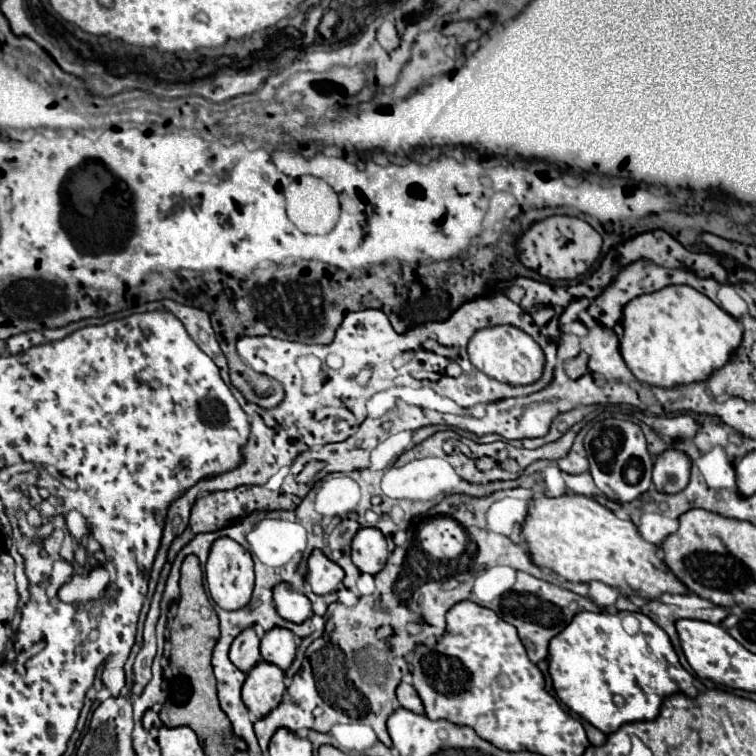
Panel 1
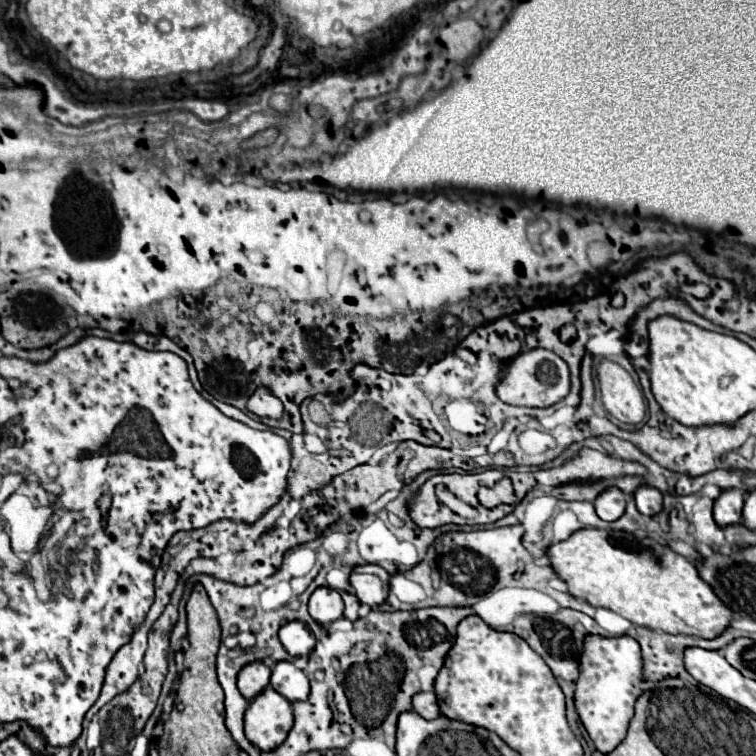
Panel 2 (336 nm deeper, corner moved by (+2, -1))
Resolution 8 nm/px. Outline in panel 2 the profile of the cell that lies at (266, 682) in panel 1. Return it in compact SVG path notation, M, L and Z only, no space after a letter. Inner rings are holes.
M267 686L245 710L245 736L259 750L273 750L285 742L293 726L291 702Z

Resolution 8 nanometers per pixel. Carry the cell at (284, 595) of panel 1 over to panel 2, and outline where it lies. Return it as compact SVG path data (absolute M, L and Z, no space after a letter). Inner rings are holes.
M291 620L279 628L279 640L285 646L285 650L291 656L305 656L315 648L315 636L309 632L309 628L299 622Z

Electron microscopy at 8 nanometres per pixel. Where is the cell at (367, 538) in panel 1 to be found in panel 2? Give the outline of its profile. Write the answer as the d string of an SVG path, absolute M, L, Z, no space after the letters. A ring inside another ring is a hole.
M371 564L355 566L351 572L351 586L357 594L357 598L369 606L383 604L389 592L389 584L385 578L381 578Z

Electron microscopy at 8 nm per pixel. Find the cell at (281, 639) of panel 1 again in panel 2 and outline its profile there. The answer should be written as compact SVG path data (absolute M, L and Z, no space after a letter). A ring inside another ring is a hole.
M279 660L271 670L271 688L291 702L305 700L309 694L309 680L303 670L293 666L293 662Z

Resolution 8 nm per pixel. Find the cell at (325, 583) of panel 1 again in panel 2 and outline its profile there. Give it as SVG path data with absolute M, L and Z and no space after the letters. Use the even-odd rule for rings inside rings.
M319 586L311 598L309 598L309 614L319 622L319 624L329 624L337 618L343 616L343 600L341 594L333 588Z

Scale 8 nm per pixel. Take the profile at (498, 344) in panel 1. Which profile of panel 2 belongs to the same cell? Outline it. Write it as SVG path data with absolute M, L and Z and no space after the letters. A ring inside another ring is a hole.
M535 348L529 352L521 352L515 358L511 358L503 366L503 376L499 378L495 392L497 396L513 406L551 406L559 400L563 400L569 392L569 368L567 364L551 350L545 348Z

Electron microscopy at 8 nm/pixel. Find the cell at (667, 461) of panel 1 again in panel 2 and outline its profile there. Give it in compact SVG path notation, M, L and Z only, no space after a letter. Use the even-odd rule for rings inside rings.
M641 484L635 492L635 504L637 504L637 510L645 516L655 516L663 510L663 492L659 492L657 488L653 486L647 486L647 484Z

